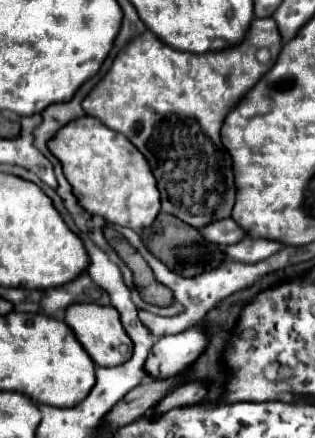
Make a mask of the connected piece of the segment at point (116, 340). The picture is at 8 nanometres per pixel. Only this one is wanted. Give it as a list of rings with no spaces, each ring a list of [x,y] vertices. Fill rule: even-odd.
[[[71,304],[65,308],[65,322],[75,332],[81,346],[93,358],[97,366],[119,366],[129,360],[133,352],[133,344],[123,330],[119,314],[113,306],[99,306],[99,304]]]

